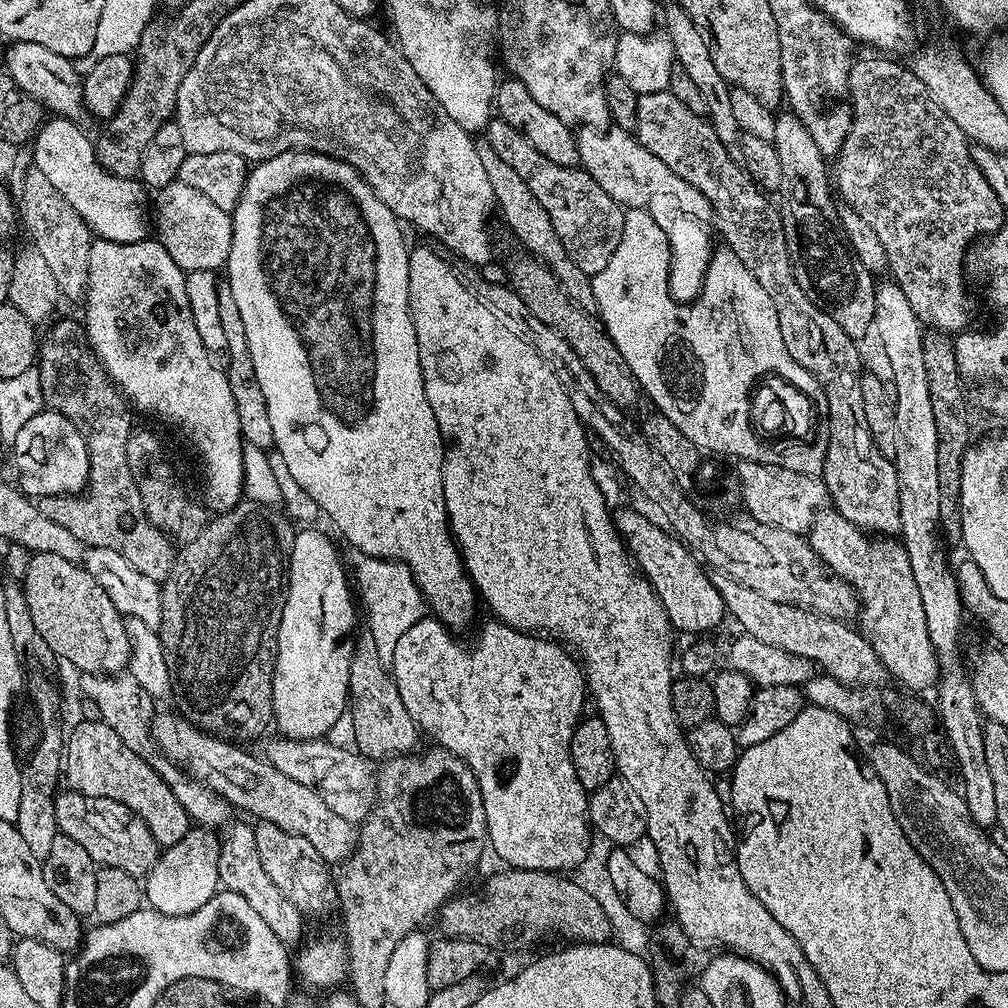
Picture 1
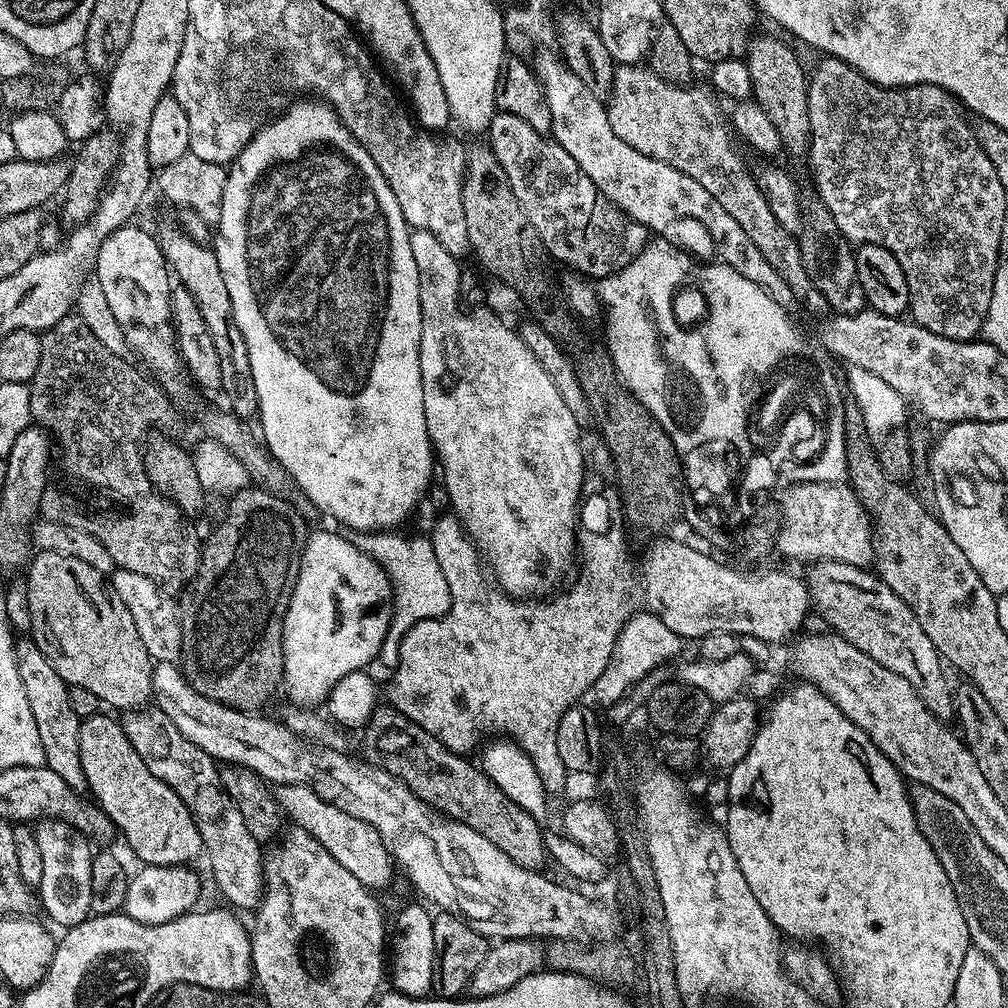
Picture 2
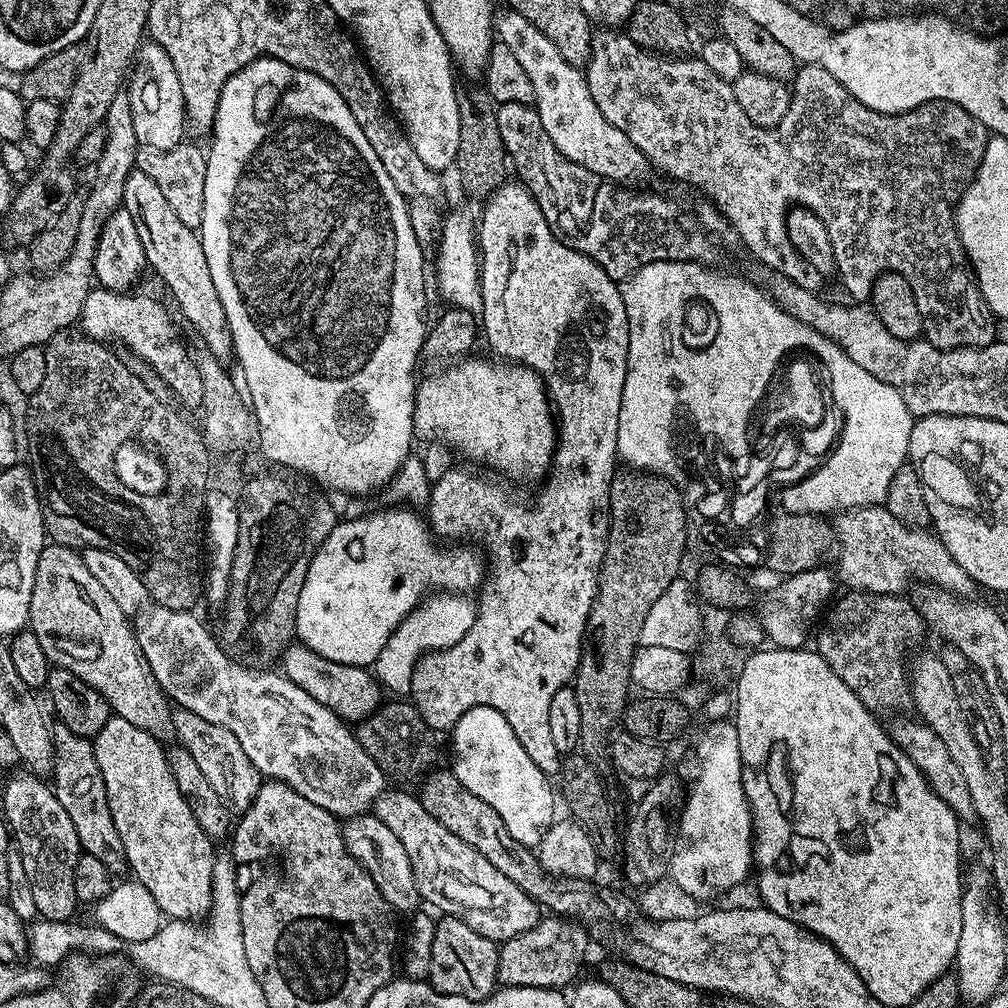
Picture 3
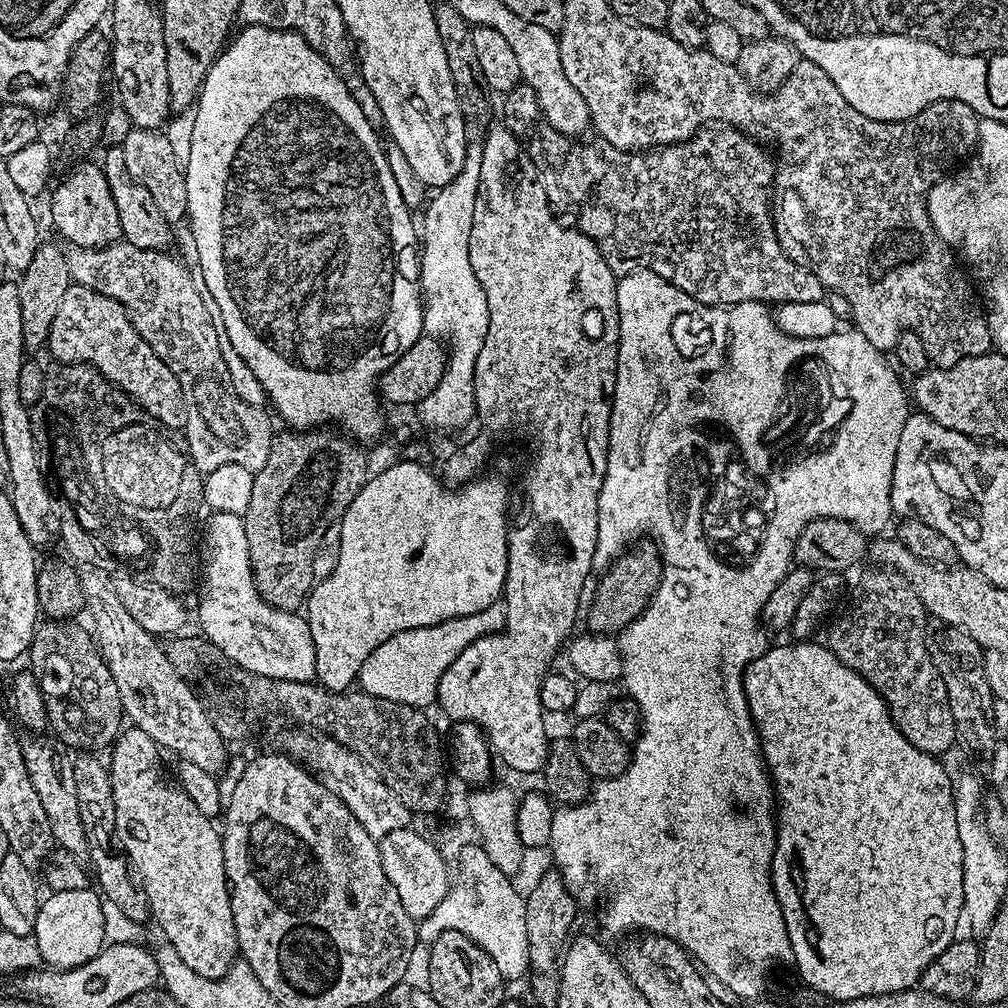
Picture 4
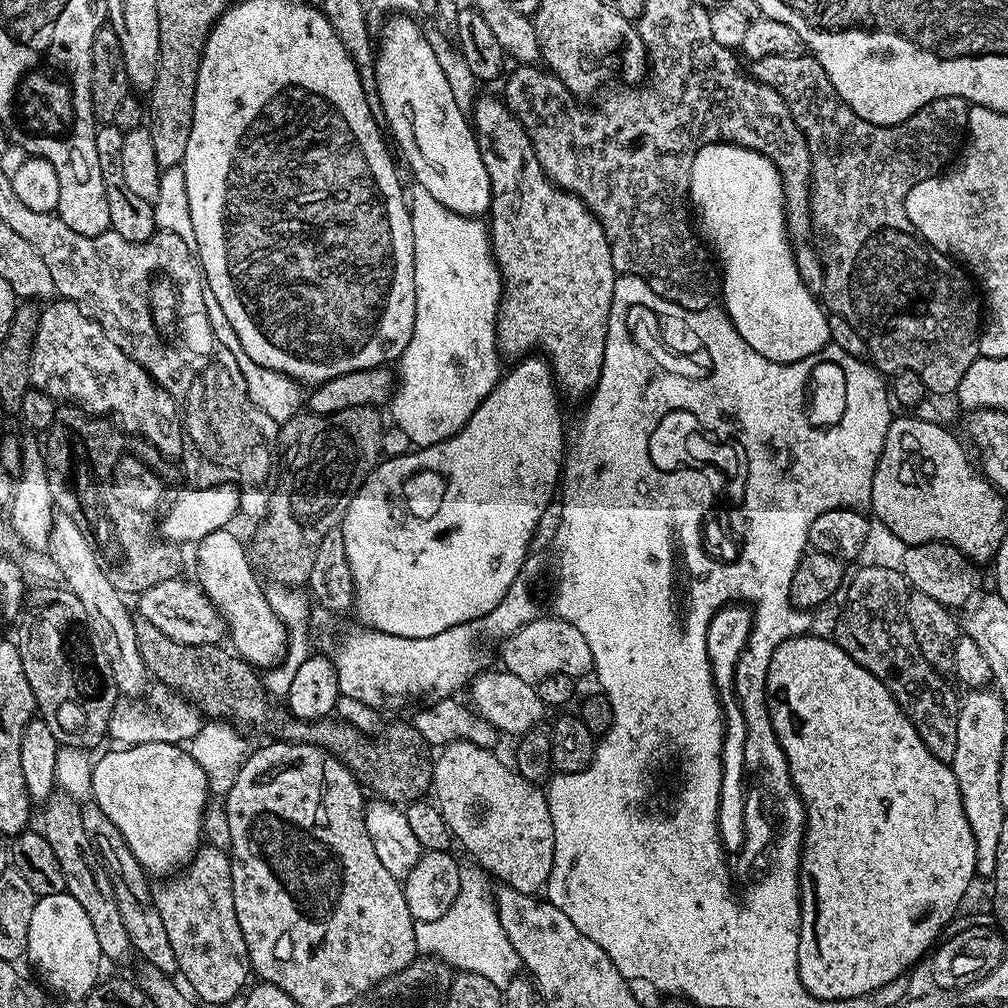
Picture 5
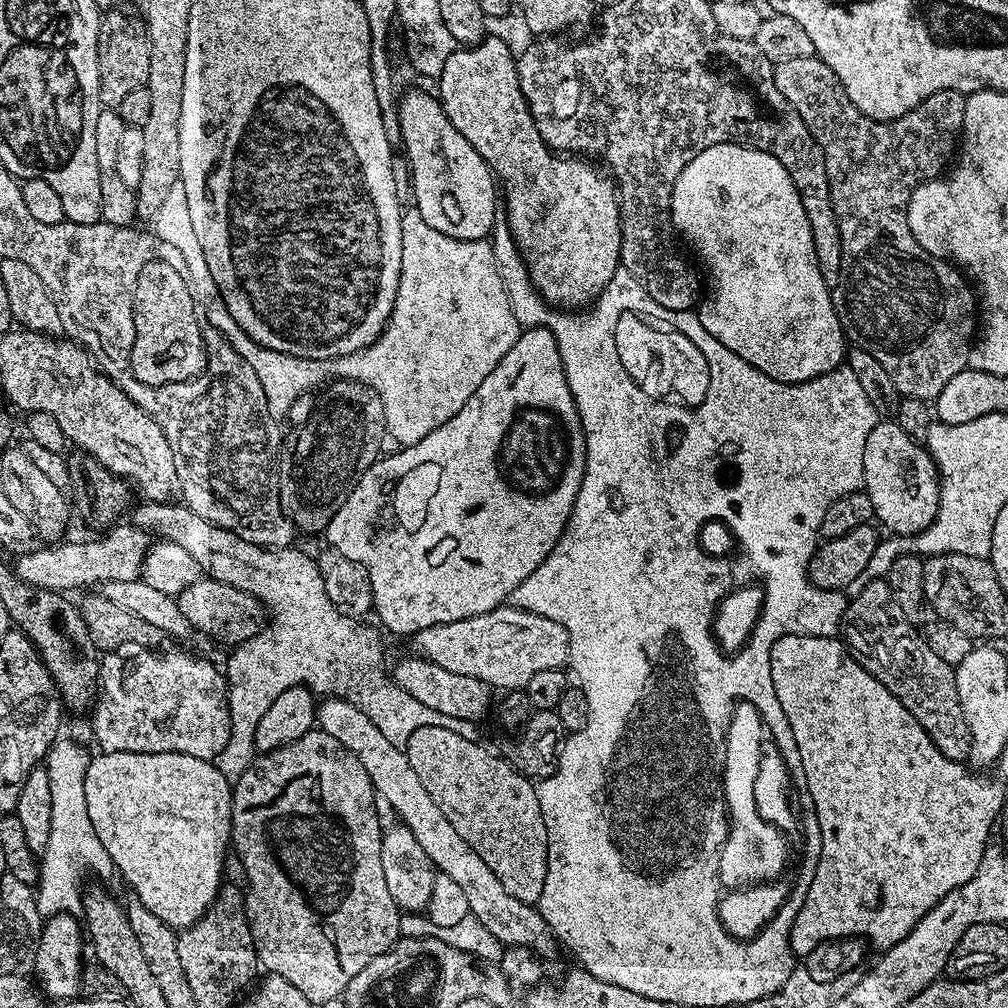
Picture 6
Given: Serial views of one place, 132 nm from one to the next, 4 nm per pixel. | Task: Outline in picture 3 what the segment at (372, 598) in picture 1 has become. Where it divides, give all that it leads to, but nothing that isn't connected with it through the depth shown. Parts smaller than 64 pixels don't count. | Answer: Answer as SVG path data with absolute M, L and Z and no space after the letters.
M432 594L421 600L420 605L390 634L390 642L382 646L374 665L374 676L385 689L404 698L412 691L412 669L427 652L440 652L466 638L466 630L474 626L478 608L464 594Z

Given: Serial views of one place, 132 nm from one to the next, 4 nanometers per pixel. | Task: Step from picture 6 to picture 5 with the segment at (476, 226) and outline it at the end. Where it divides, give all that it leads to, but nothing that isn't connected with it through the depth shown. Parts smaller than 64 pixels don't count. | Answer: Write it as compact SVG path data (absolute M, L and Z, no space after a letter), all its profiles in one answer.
M408 16L397 20L400 21L385 30L375 49L378 108L381 108L379 111L382 113L383 123L386 128L388 123L387 131L390 136L392 131L401 154L408 159L408 164L416 175L415 183L425 188L430 198L436 198L438 202L442 202L442 206L446 206L446 210L454 210L454 214L483 217L492 207L492 187L490 174L486 174L486 162L482 162L473 125L466 112L454 102L453 91L450 90L442 68L438 66L438 59L434 56L425 29L420 29L414 22L416 20Z

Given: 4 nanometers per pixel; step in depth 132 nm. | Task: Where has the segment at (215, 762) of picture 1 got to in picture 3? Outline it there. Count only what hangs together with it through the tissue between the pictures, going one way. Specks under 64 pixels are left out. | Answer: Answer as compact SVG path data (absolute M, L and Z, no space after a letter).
M374 814L353 816L343 825L343 829L344 844L352 857L368 871L370 878L374 878L386 902L390 902L390 906L397 913L415 913L422 904L420 886L416 882L410 858L406 856L406 846L398 842L394 830L390 830L390 826L386 826L386 822L382 822Z

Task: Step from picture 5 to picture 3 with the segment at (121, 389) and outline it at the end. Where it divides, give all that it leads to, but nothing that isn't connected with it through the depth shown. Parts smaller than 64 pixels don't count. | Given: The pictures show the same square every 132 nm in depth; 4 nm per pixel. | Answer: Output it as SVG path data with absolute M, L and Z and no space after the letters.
M93 287L80 311L79 327L91 340L113 342L125 340L128 348L136 356L141 356L162 379L168 388L185 404L194 410L202 402L202 378L200 369L188 357L184 348L172 341L172 328L168 325L168 316L156 300L148 296L132 296L128 292L112 292L109 288Z

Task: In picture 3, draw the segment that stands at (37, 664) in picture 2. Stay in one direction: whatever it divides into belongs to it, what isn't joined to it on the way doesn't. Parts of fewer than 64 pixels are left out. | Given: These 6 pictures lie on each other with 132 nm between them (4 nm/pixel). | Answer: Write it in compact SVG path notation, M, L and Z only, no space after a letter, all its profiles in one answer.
M57 723L52 730L54 742L54 770L51 777L56 780L54 791L58 802L70 814L74 830L78 830L78 842L87 855L106 862L113 874L120 874L128 868L126 850L118 830L114 827L114 818L110 814L110 798L106 798L106 782L102 782L102 770L98 770L98 758L94 754L92 740L87 736L74 734L64 724Z

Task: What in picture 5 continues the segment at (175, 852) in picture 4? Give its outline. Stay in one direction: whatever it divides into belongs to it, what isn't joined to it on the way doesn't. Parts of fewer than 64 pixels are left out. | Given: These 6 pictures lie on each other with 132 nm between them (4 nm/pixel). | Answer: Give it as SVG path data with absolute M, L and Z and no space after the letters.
M201 847L187 868L165 879L161 883L164 885L157 887L154 892L158 914L166 926L170 947L174 949L179 975L182 974L188 979L187 987L194 993L197 1001L205 1000L206 1003L216 1006L223 1006L226 1002L237 999L245 991L244 983L247 982L248 976L250 977L246 938L242 938L242 926L238 926L238 914L234 914L232 865L229 853L217 848Z

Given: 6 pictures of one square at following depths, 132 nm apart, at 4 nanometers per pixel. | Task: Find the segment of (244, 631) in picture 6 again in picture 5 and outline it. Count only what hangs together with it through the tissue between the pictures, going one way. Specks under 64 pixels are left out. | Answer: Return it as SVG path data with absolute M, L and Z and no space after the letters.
M184 579L158 582L158 586L150 586L150 590L139 593L139 619L158 626L158 630L162 630L166 638L174 638L174 642L182 642L190 646L220 644L226 636L226 623L223 616L198 583Z

